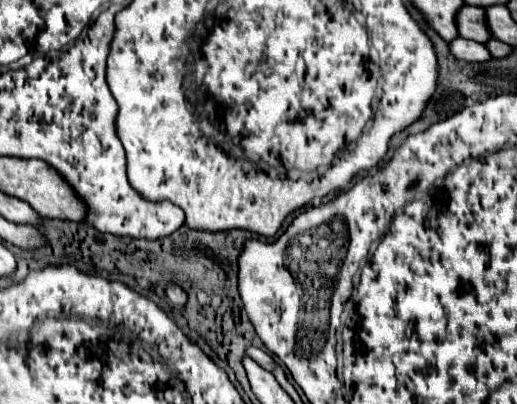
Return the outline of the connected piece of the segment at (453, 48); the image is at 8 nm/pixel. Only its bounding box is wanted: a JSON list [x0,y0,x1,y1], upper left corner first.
[449,37,491,61]

